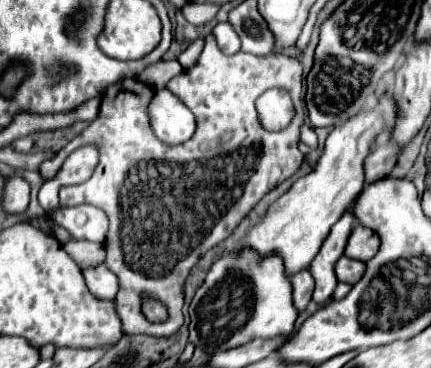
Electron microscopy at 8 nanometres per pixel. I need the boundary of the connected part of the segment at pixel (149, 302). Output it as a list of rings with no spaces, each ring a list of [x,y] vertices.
[[[144,296],[142,300],[142,312],[148,318],[148,322],[164,322],[168,318],[168,310],[160,300],[154,300],[150,296]]]

